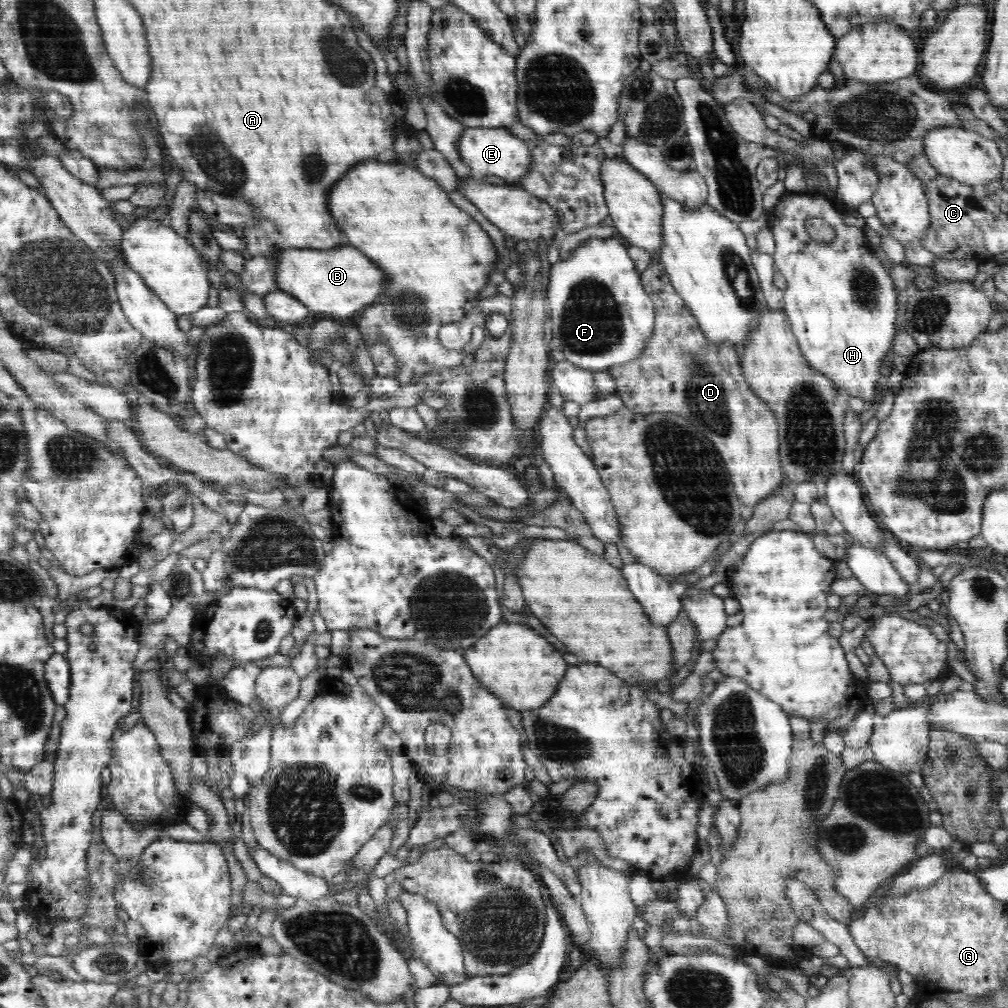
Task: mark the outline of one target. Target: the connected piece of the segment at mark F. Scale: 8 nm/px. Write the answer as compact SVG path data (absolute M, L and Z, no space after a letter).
M619 236L604 240L590 238L574 249L568 258L551 265L545 298L552 321L549 346L558 357L589 371L602 371L640 356L654 330L655 308L627 248L628 245Z

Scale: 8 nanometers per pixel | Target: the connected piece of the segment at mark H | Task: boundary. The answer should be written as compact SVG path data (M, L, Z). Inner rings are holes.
M788 193L780 199L780 202L778 202L776 206L774 206L773 211L767 213L767 222L769 230L772 231L772 237L774 237L774 241L776 242L775 251L771 254L773 256L773 264L775 265L775 268L780 271L780 274L786 279L786 288L783 291L783 302L785 303L784 311L788 315L788 320L790 321L790 325L792 325L792 330L802 356L808 361L808 365L810 365L812 369L821 372L821 374L826 378L830 378L830 380L836 384L836 387L838 387L838 391L844 391L848 396L860 397L865 400L867 405L869 405L877 398L878 394L880 394L878 381L881 376L879 370L882 366L882 360L886 359L885 356L892 348L893 338L896 334L894 321L896 320L897 294L894 294L891 275L888 274L886 269L884 269L882 263L880 263L880 259L874 255L874 248L867 241L862 228L846 224L838 202L828 196L824 196L821 193ZM811 217L824 218L826 222L832 225L834 231L836 231L836 238L834 238L832 242L828 242L828 244L818 244L818 242L812 240L803 225L804 221Z

